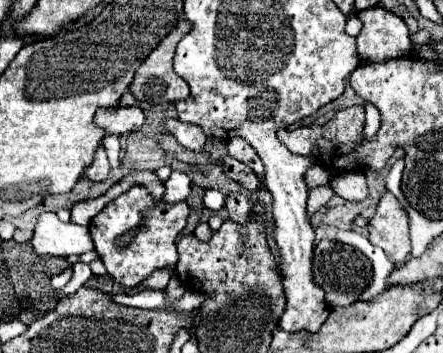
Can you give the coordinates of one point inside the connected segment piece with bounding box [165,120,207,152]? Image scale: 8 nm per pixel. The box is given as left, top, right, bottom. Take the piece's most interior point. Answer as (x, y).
(191, 137)

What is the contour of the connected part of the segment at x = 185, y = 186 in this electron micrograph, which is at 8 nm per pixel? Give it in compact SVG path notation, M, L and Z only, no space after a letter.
M171 172L169 180L165 182L165 196L163 200L167 204L177 204L177 202L187 202L191 194L189 186L189 176L185 172Z

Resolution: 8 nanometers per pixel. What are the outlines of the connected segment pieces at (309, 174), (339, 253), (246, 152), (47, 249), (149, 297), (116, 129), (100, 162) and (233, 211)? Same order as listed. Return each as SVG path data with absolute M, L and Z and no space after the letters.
M313 166L303 174L303 180L305 180L307 188L311 190L311 188L317 188L317 186L323 186L325 182L329 182L329 174L321 166Z
M321 240L315 246L313 270L317 284L325 290L325 302L329 306L349 306L361 300L361 296L365 296L365 288L373 284L373 260L369 260L361 250L333 240Z
M233 138L233 140L227 142L227 148L229 148L229 156L233 156L239 162L247 164L263 180L263 164L261 164L261 158L253 152L253 148L249 148L249 144L245 144L245 140Z
M45 212L39 216L35 234L33 234L33 250L39 256L71 256L93 250L93 240L89 236L87 226L77 226L73 222L61 222L53 212Z
M143 290L143 292L135 292L131 294L109 294L111 300L125 304L125 306L139 306L139 308L167 308L167 300L165 300L165 292L153 292L153 290Z
M101 108L97 112L95 120L105 128L109 134L125 134L125 132L137 132L143 128L145 116L143 108Z
M101 146L97 152L95 152L95 160L93 164L85 170L85 178L87 180L93 180L93 182L103 182L109 174L109 160L107 160L107 154L105 154L105 148Z
M227 198L225 200L225 208L229 212L229 218L237 224L247 224L249 212L251 212L251 204L247 198Z

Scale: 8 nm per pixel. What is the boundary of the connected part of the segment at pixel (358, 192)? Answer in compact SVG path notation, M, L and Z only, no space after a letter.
M347 172L343 176L337 176L331 180L331 188L337 196L351 200L351 202L359 202L367 198L367 182L365 182L365 174L359 172Z

